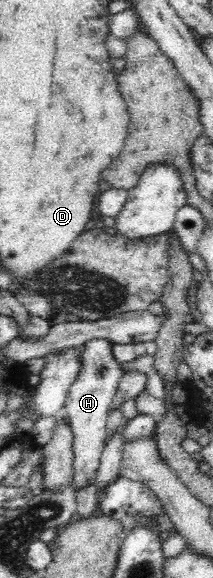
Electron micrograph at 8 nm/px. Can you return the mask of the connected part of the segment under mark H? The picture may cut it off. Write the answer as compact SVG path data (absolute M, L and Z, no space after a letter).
M91 340L84 344L81 353L80 374L69 388L64 407L69 418L74 439L72 443L74 477L71 483L75 491L93 482L96 476L107 436L110 405L123 375L121 365L112 353L114 343L107 340Z

